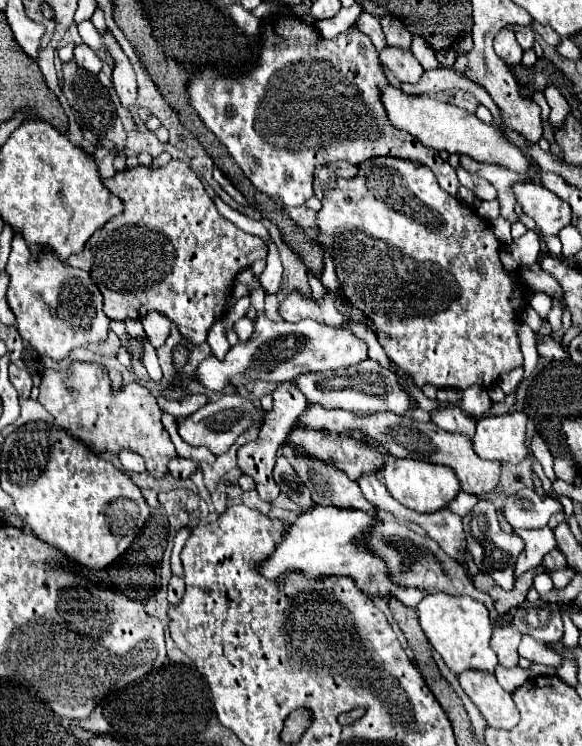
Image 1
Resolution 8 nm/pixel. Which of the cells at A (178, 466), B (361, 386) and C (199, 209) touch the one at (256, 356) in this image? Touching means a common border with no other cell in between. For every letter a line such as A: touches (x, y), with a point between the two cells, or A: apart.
A: apart
B: touches (328, 369)
C: touches (240, 272)

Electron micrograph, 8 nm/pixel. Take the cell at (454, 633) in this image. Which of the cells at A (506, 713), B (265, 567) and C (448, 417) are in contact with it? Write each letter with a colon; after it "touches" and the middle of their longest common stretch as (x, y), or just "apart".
A: touches (476, 670)
B: touches (419, 602)
C: apart

